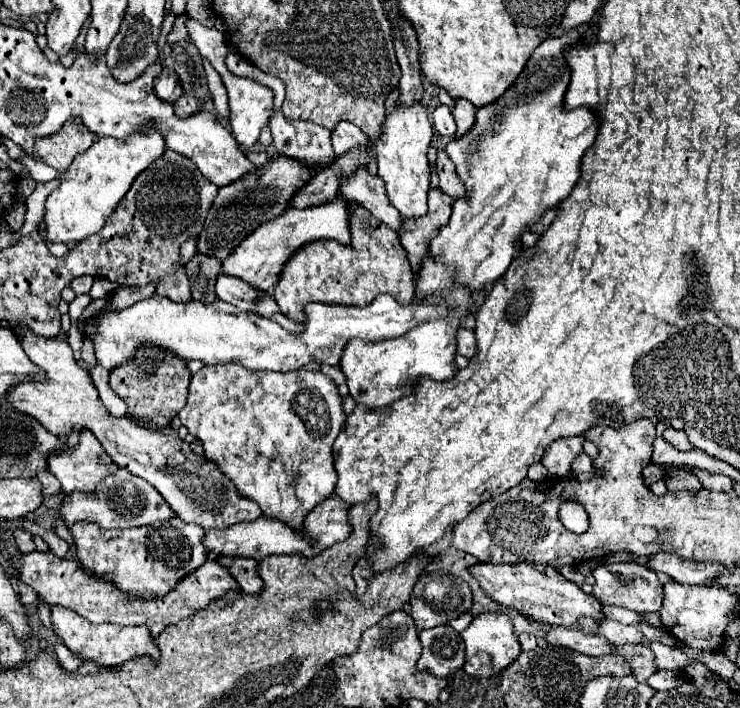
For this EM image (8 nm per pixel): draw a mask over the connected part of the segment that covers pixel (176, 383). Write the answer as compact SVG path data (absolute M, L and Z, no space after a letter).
M151 347L145 351L147 353L143 353L139 357L139 365L129 363L129 365L115 367L111 371L109 383L111 383L111 389L127 403L131 417L145 419L147 423L155 423L157 427L165 427L167 423L171 423L175 413L179 413L179 409L185 405L187 383L181 381L179 369L187 369L187 365L185 365L185 361L175 357L173 353L167 353L159 347Z

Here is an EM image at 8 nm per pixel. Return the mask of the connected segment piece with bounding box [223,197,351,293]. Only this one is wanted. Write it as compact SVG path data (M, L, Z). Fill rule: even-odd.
M339 197L317 207L287 209L283 215L263 223L263 227L257 227L247 239L243 239L243 243L239 243L239 247L235 247L235 251L223 261L223 273L243 279L259 291L271 293L285 261L305 243L311 243L315 239L335 239L339 243L349 243L351 233L347 219L347 201Z

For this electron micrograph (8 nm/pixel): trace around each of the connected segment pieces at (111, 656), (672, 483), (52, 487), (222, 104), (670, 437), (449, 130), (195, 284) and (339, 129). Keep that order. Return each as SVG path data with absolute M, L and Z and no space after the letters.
M49 607L49 611L51 611L51 623L55 627L55 635L71 651L83 655L85 661L93 661L103 667L115 667L141 655L151 655L153 659L159 659L159 649L153 645L147 625L127 625L127 627L119 627L111 623L93 625L87 623L87 619L83 619L81 615L75 615L75 611L67 611L67 607Z
M661 465L661 467L667 467L667 475L665 475L665 483L667 483L667 489L669 491L699 491L703 485L699 483L699 479L675 465Z
M41 471L37 477L39 477L41 485L43 485L43 495L45 495L45 499L61 491L61 487L59 487L59 481L57 481L57 479L55 479L55 475L51 475L49 471Z
M203 59L203 67L205 67L205 75L207 75L207 83L209 83L209 91L213 95L213 103L215 103L215 111L219 117L229 119L229 107L227 107L227 97L225 97L225 87L221 81L221 75L213 69L213 65Z
M669 427L669 429L665 429L663 439L669 441L669 443L671 443L673 447L677 447L679 451L691 451L691 449L693 449L693 445L689 443L687 433L685 433L683 429L673 429L673 427Z
M439 105L433 113L433 125L437 129L439 135L447 135L447 137L453 137L455 135L455 121L451 117L451 109L447 105Z
M197 253L187 261L185 271L191 279L191 295L195 301L211 303L217 299L213 285L215 285L215 277L221 273L221 261L219 259L211 257L211 255Z
M339 121L335 125L335 129L331 131L331 141L333 141L333 151L337 155L347 153L351 147L359 147L359 145L367 145L367 135L355 127L353 123L347 121Z

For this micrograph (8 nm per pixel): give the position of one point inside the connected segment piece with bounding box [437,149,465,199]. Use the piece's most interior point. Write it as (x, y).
(448, 181)

